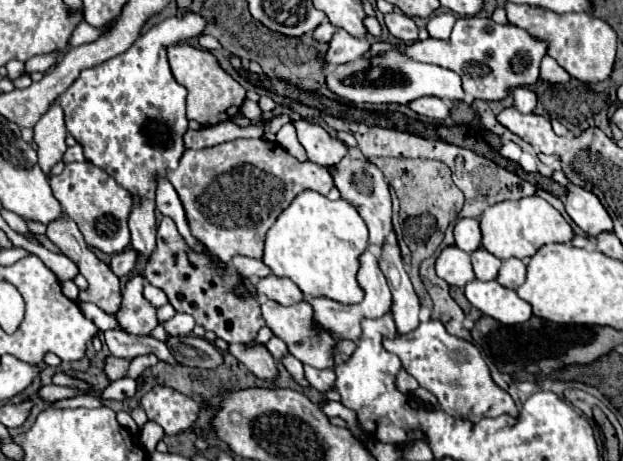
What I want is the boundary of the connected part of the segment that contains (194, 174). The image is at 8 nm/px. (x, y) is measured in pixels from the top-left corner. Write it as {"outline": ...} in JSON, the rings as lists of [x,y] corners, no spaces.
{"outline":[[[237,138],[205,150],[185,150],[179,168],[171,170],[167,180],[183,202],[191,234],[223,262],[235,254],[261,258],[265,232],[295,194],[315,190],[327,196],[333,188],[331,174],[323,166],[299,162],[277,142],[263,138]]]}

